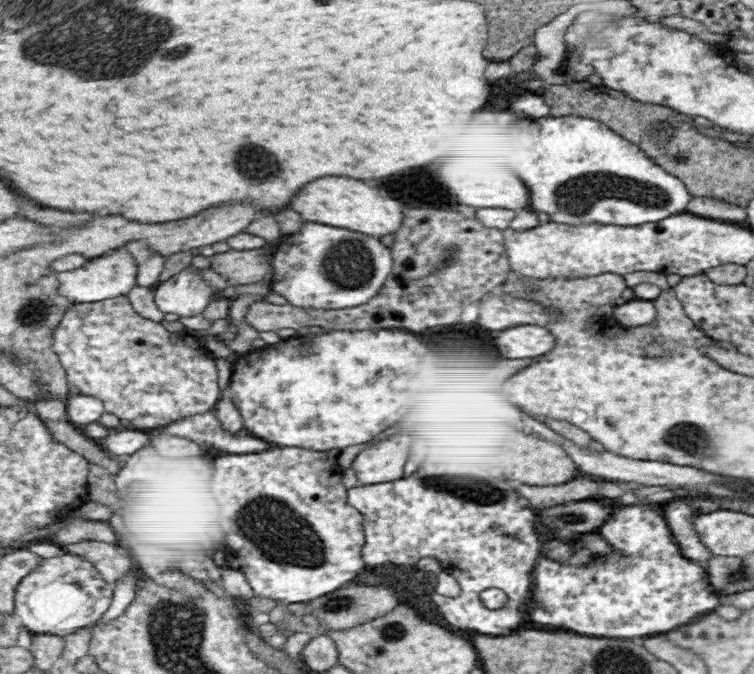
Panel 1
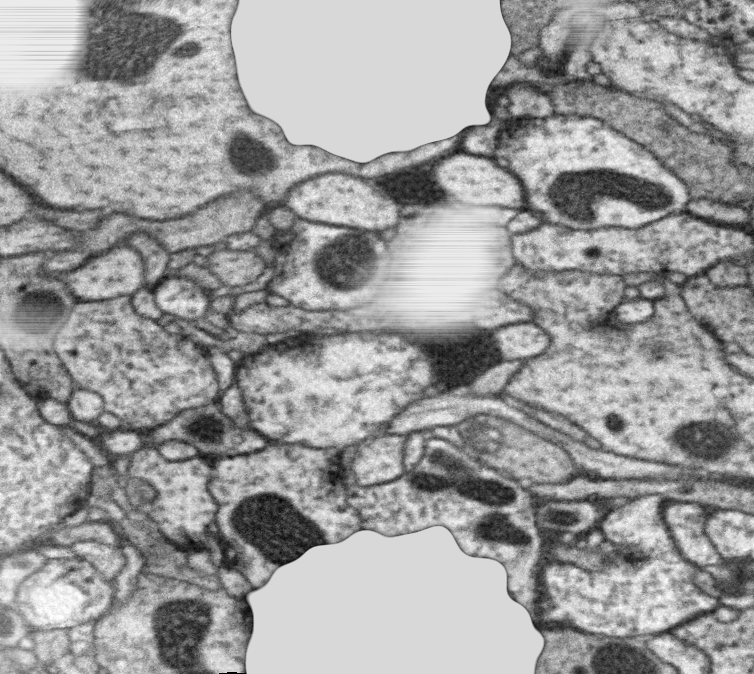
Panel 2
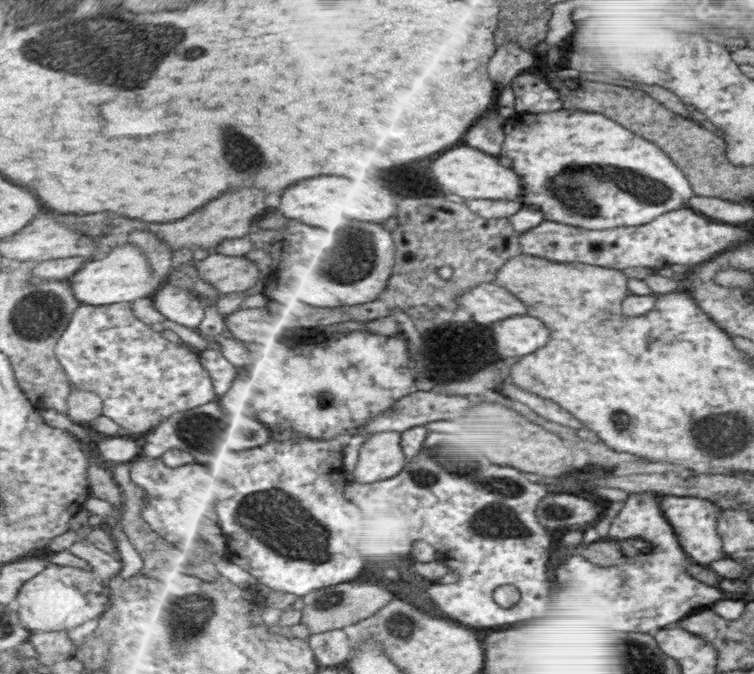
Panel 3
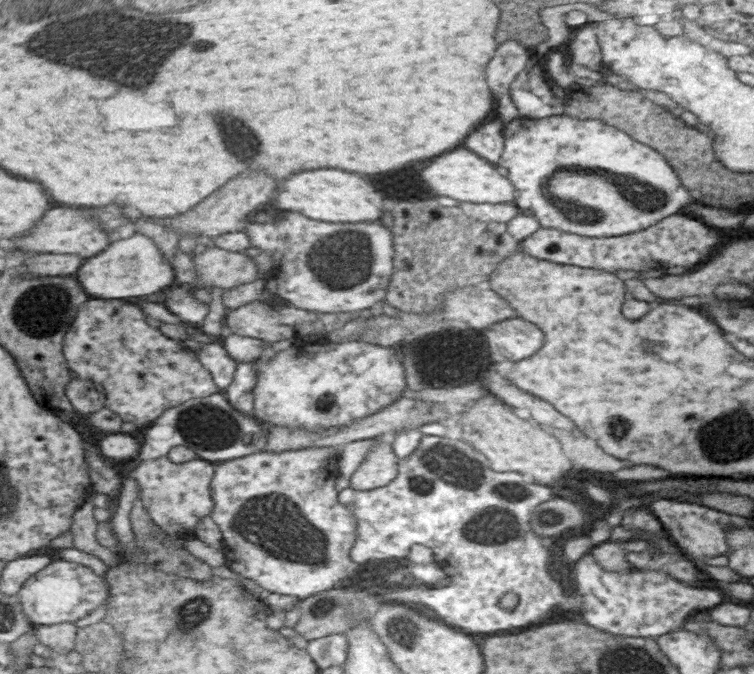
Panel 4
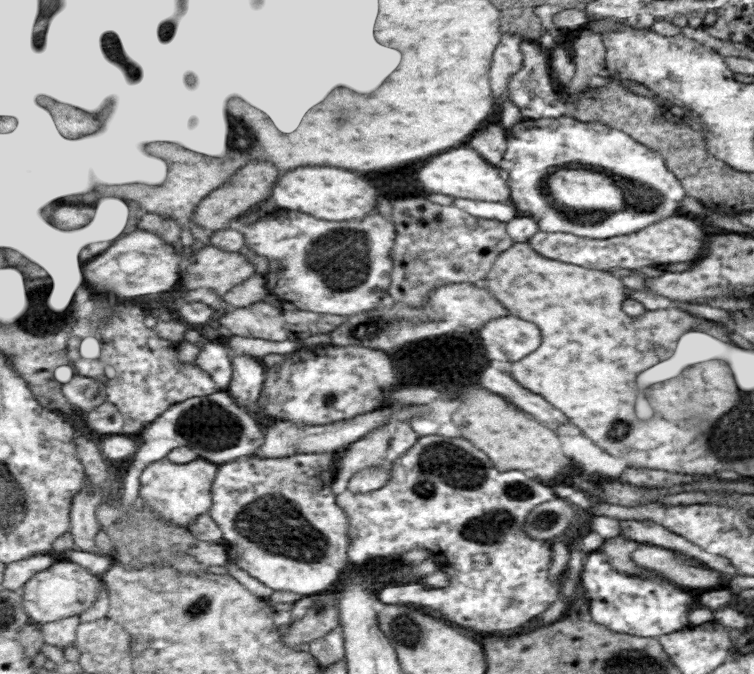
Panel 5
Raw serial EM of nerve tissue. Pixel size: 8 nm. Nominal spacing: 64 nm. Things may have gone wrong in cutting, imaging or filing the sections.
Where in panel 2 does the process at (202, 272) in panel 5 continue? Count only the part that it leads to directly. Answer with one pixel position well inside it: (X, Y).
(234, 268)

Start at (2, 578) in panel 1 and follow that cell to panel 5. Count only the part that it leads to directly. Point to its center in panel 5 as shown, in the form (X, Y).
(17, 575)

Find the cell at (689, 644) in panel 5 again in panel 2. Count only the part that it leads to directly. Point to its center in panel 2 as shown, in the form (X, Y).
(694, 669)

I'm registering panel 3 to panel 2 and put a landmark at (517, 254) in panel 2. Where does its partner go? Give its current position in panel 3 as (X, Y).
(520, 249)

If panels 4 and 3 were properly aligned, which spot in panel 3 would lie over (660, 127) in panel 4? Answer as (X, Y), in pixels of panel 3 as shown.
(663, 122)

